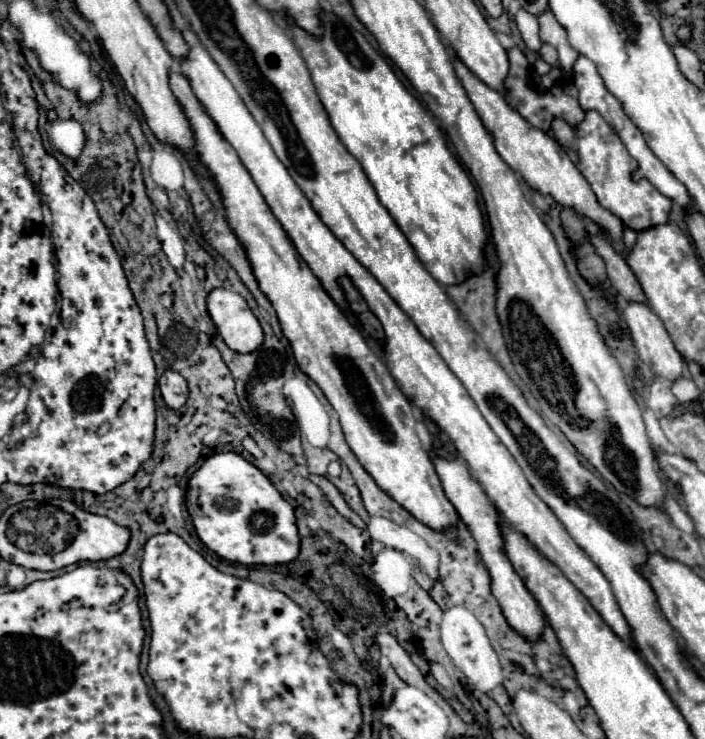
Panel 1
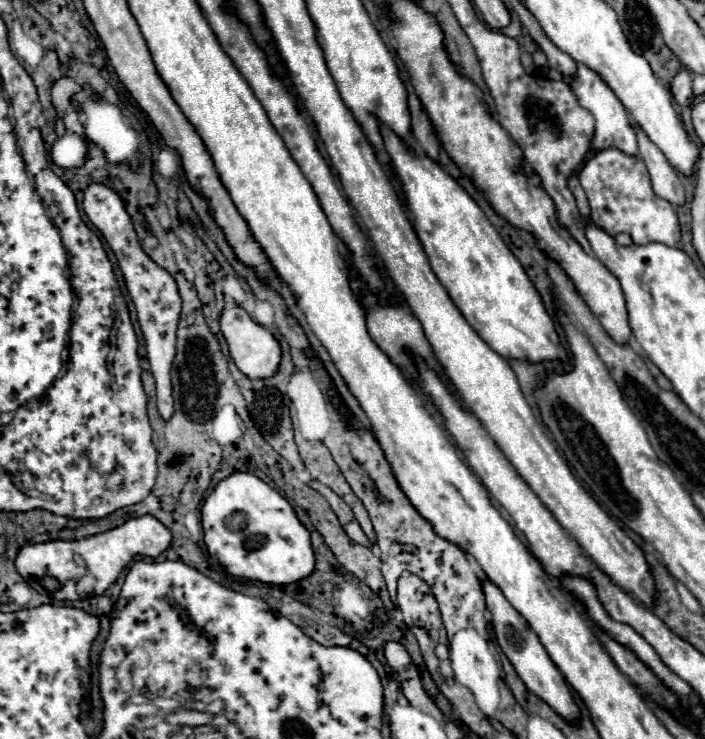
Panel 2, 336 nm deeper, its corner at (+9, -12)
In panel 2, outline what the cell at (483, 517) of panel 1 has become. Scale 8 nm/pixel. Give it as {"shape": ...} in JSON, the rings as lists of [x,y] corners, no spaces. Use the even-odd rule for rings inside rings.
{"shape":[[[484,582],[484,594],[486,594],[488,612],[492,614],[492,626],[494,626],[496,642],[502,648],[502,652],[508,656],[508,660],[512,662],[514,670],[518,672],[518,676],[522,678],[522,682],[526,684],[526,688],[530,692],[534,692],[540,700],[546,700],[546,704],[550,704],[550,708],[554,708],[554,712],[558,712],[558,716],[566,716],[566,720],[578,720],[580,708],[574,702],[572,692],[570,692],[570,688],[568,688],[562,672],[556,668],[556,664],[550,660],[546,648],[540,644],[536,632],[510,606],[510,602],[504,598],[504,594],[492,582]]]}

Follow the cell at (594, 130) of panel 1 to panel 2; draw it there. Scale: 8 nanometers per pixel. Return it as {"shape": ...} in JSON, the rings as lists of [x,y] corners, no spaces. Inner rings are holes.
{"shape":[[[616,148],[602,150],[584,164],[578,178],[592,208],[592,222],[610,236],[626,232],[634,244],[662,242],[666,246],[674,246],[680,240],[676,210],[668,200],[654,194],[640,156],[630,156]]]}

